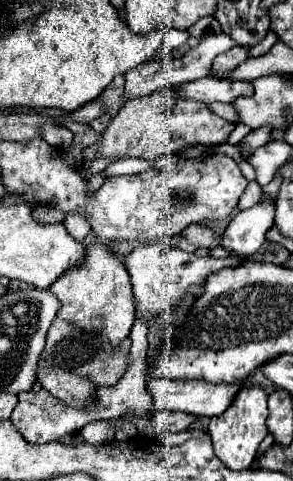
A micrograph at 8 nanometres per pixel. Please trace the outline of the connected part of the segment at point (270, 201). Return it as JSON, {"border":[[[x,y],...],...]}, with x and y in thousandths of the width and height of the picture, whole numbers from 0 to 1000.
{"border":[[[898,401],[898,414],[857,435],[816,439],[775,468],[754,509],[809,543],[857,538],[904,505],[911,480],[939,464],[939,410]]]}

